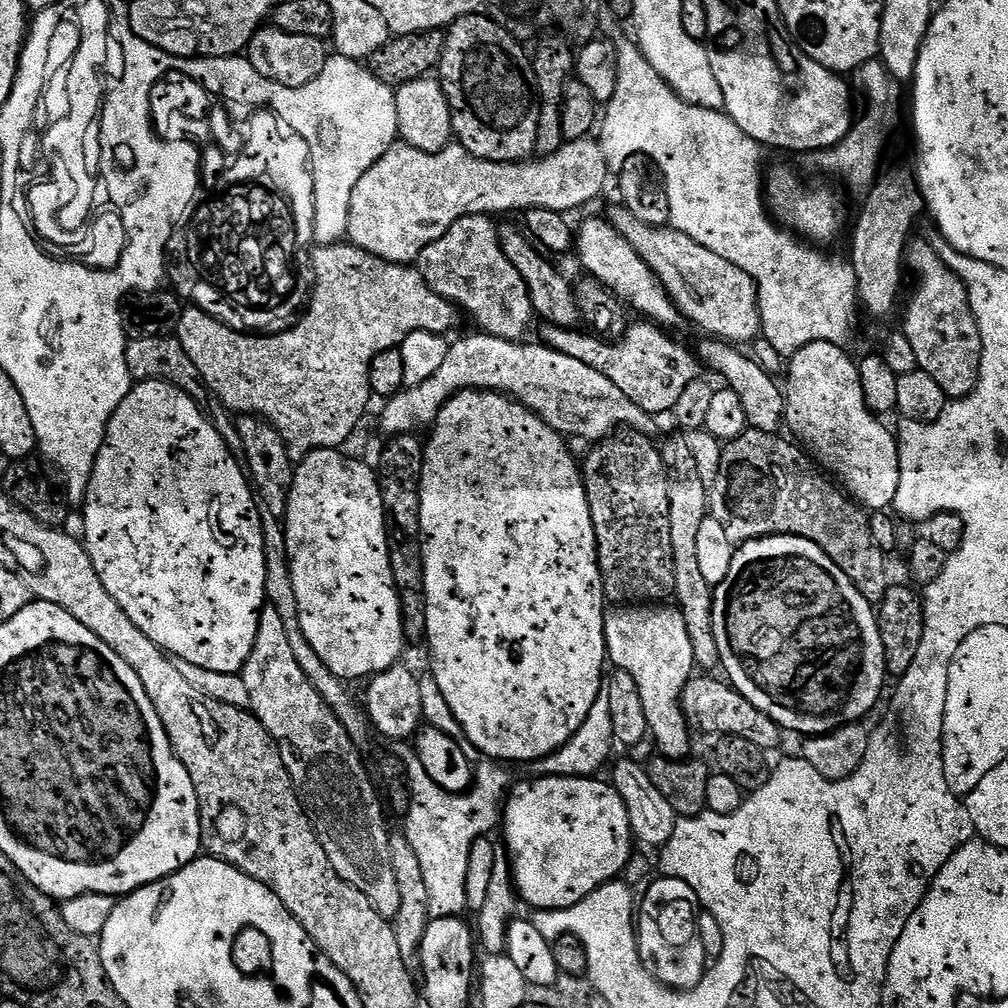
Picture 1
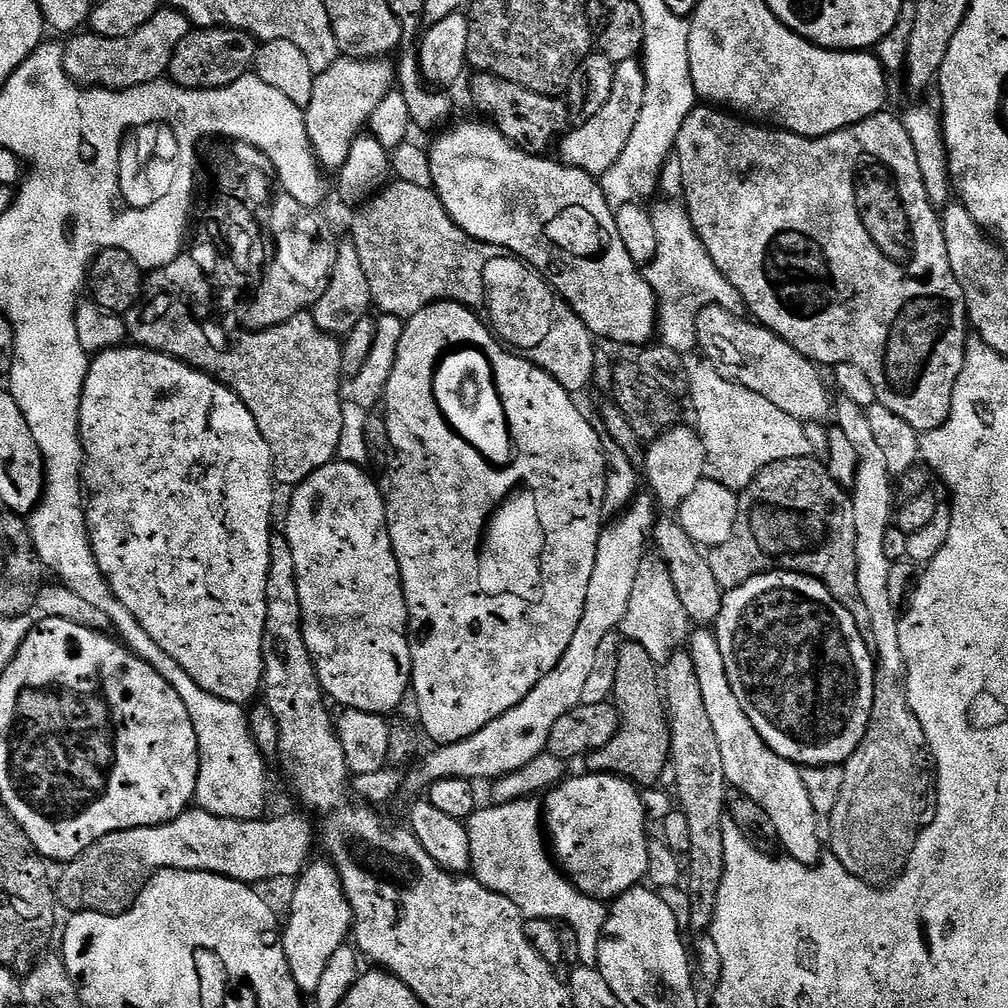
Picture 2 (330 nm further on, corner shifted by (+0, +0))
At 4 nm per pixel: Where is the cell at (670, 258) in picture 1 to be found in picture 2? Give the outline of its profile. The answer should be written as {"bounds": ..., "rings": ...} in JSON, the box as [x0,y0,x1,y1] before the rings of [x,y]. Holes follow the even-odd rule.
{"bounds":[696,304,830,422],"rings":[[[711,304],[696,315],[696,343],[699,351],[709,356],[705,357],[720,369],[727,380],[734,380],[746,386],[746,390],[762,394],[794,419],[809,422],[822,419],[827,412],[829,415],[830,400],[828,404],[828,392],[820,377],[821,369],[798,354],[794,346],[775,336],[769,328],[748,318],[743,320],[740,314]]]}

